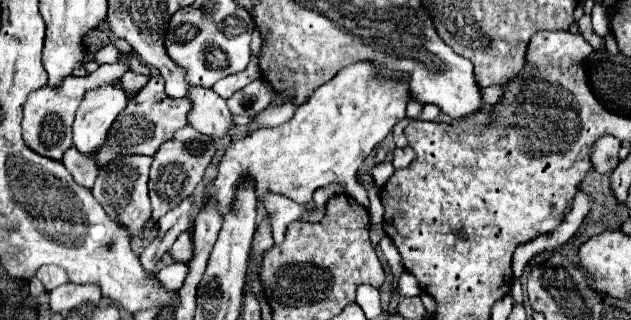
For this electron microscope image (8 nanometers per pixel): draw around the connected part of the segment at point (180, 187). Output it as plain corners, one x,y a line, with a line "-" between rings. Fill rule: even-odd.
191,126
181,128
179,132
175,132
175,136
171,140
165,140
159,146
159,150
153,156
151,180
149,180
149,198
151,198
155,220
161,218
163,214
167,214
181,200
185,200
187,196
191,196
195,192
195,188
199,186
199,182
205,176
207,166
213,160
213,154
215,154
213,140
209,136
195,132
195,128
191,128

